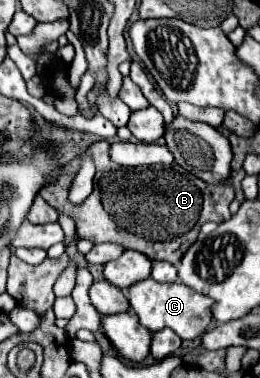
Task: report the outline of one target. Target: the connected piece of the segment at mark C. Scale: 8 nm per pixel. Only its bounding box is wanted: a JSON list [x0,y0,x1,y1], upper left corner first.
[129,278,215,340]

